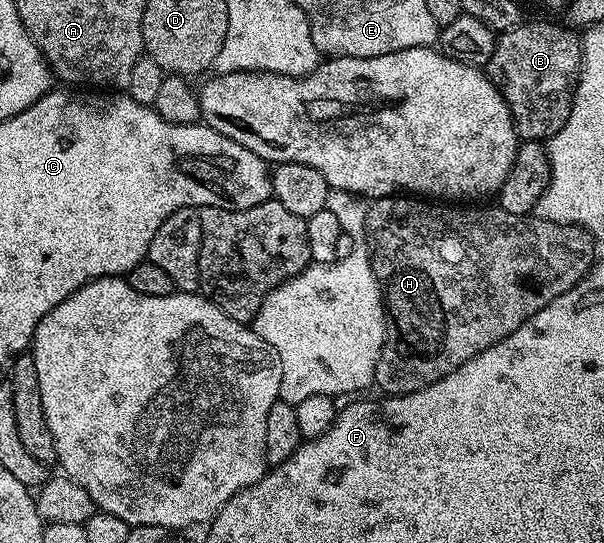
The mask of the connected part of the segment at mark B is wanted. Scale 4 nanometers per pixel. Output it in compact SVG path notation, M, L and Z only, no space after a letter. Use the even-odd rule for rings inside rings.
M521 21L517 27L499 32L496 48L486 65L486 74L498 93L502 93L521 140L547 141L566 125L566 117L570 117L572 94L580 78L581 40L564 27Z

